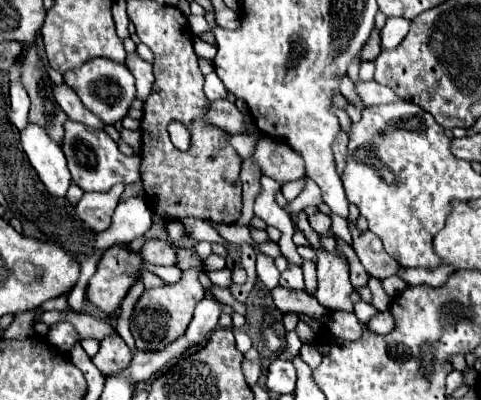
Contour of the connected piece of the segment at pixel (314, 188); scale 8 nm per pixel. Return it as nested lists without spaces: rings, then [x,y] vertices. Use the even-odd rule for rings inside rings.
[[[307,176],[304,177],[307,180],[307,186],[303,188],[303,192],[289,204],[289,210],[293,212],[301,212],[303,208],[307,206],[319,206],[323,202],[323,196],[321,196],[321,190],[315,182],[311,182]]]

